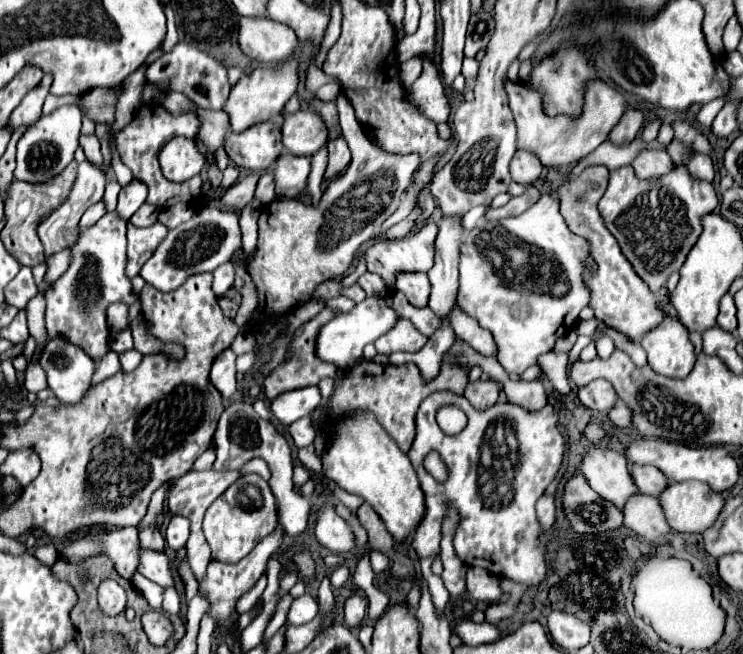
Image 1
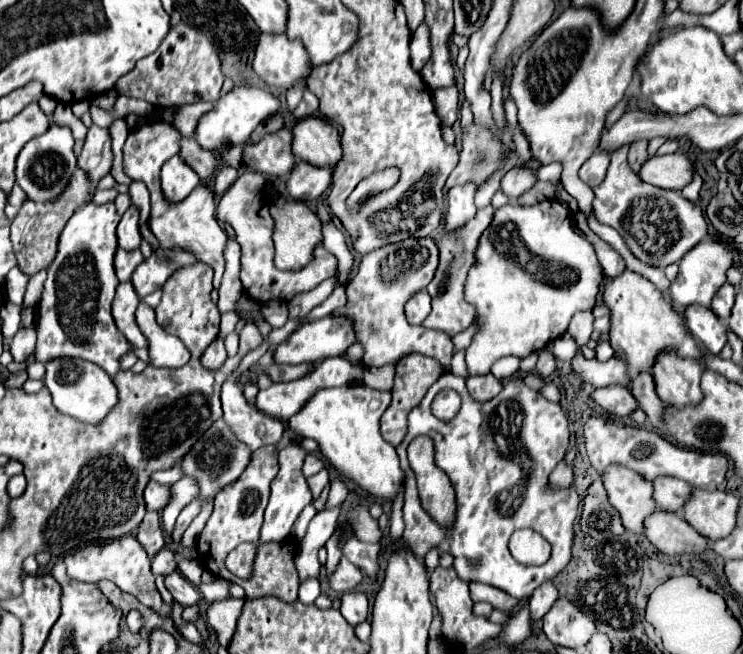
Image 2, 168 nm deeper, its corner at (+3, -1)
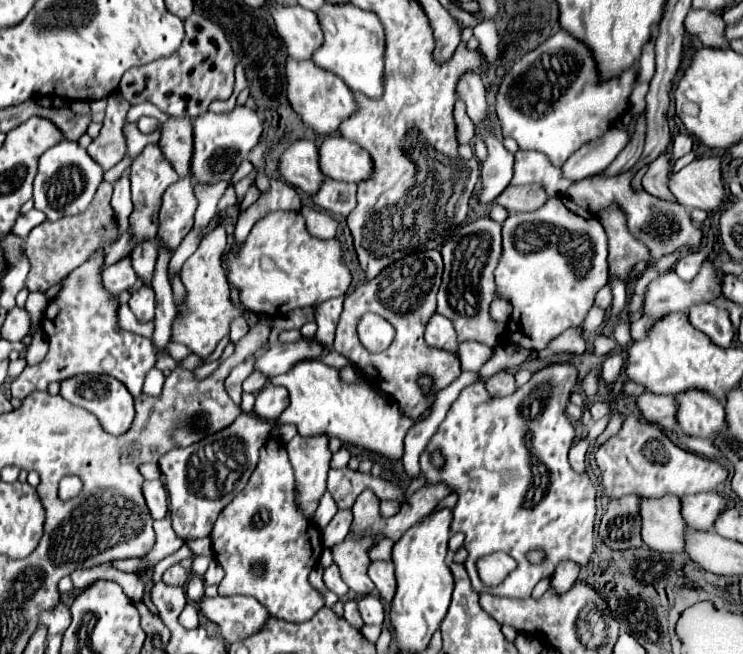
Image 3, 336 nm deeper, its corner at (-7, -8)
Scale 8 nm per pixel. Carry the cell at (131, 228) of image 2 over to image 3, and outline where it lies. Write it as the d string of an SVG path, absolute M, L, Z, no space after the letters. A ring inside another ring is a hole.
M143 239L143 241L139 241L139 243L133 247L133 251L131 251L133 269L135 269L135 273L145 281L145 285L151 285L155 259L157 259L157 243L155 243L155 241Z

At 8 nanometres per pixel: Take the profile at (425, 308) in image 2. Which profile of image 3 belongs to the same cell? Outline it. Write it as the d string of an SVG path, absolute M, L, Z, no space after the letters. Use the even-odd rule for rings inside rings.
M439 313L431 315L425 327L425 341L431 347L447 349L447 351L457 351L457 335L451 325L451 321Z

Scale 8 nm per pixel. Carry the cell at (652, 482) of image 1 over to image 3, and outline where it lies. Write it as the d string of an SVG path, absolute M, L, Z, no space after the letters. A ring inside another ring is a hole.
M697 493L683 495L683 519L689 529L709 531L713 527L715 517L725 507L725 499L719 493Z

